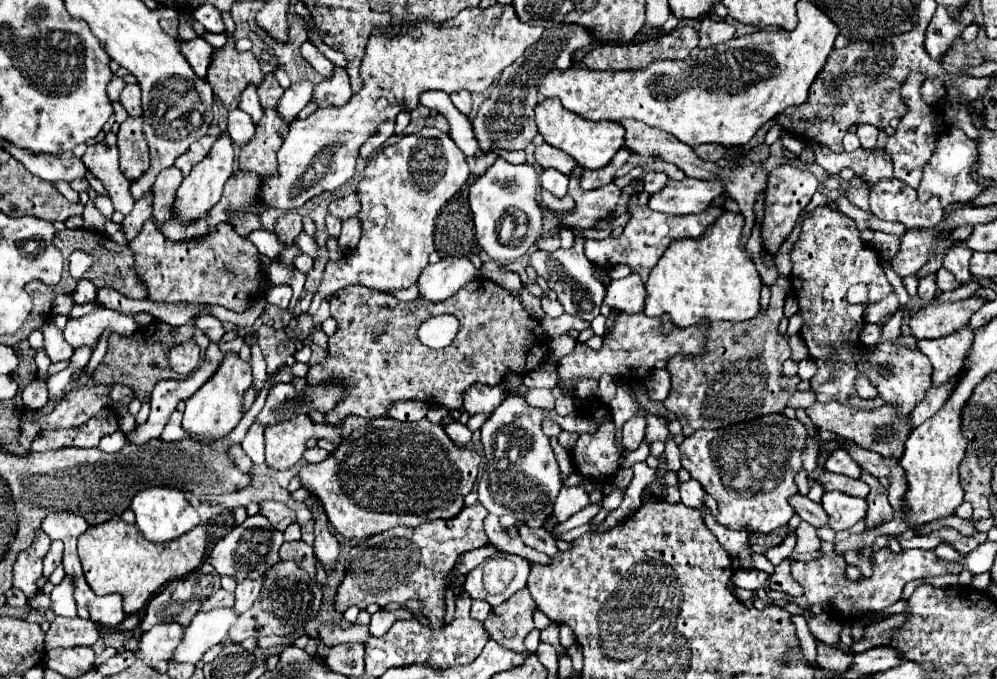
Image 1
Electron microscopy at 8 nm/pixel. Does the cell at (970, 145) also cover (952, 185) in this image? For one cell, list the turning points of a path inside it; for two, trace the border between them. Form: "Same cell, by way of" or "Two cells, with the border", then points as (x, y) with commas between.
Same cell, by way of (950, 179)

